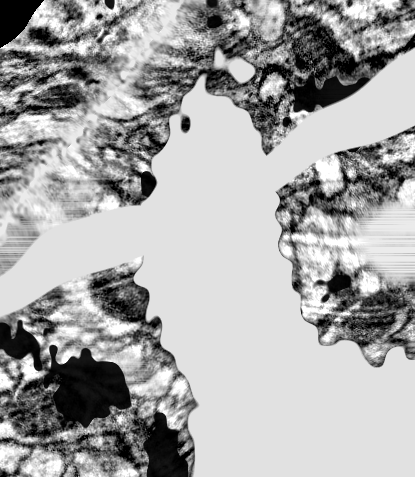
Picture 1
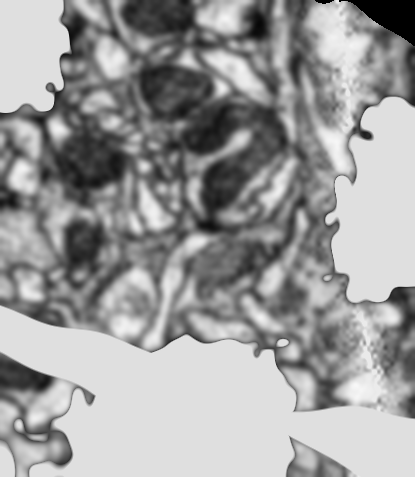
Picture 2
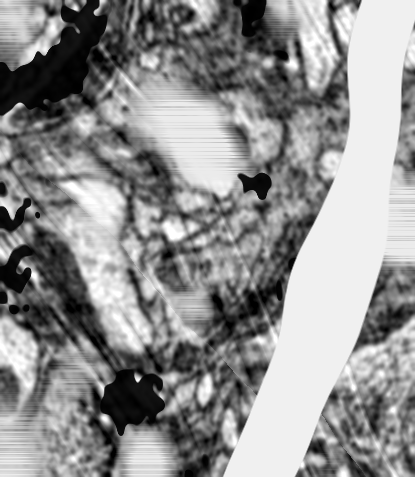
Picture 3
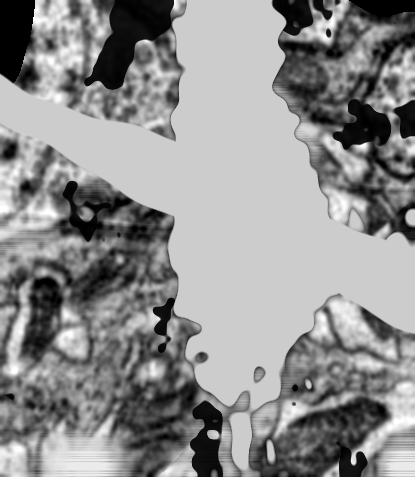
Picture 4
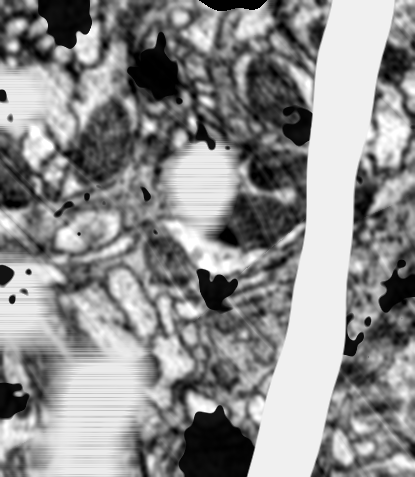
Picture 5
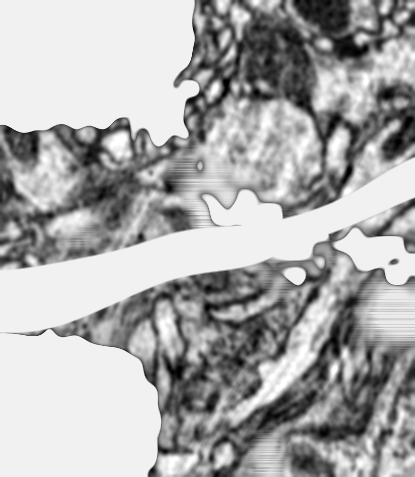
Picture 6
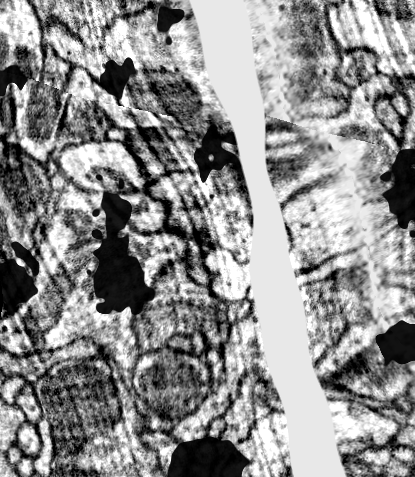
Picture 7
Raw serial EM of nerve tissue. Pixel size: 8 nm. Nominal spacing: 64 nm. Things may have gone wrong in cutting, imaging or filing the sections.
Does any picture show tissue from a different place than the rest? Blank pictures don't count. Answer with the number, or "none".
7

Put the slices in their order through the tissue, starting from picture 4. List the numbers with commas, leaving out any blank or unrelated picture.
4, 3, 5, 2, 1, 6

